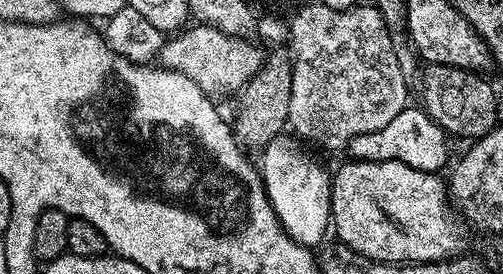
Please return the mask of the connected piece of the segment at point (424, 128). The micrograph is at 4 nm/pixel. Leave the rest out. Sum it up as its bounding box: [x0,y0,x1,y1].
[349,109,448,171]

